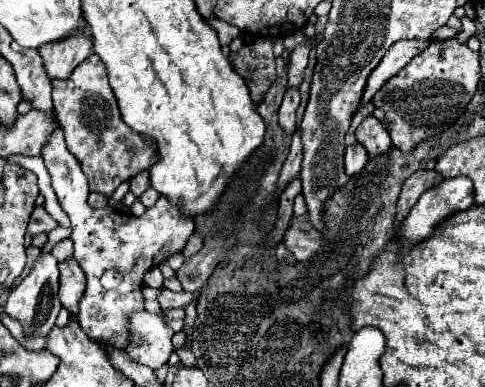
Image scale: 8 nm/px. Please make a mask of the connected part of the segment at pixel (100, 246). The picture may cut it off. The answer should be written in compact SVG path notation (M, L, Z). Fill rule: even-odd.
M62 130L52 134L52 142L44 146L42 158L52 176L52 188L58 202L72 222L70 238L74 240L74 258L86 274L86 292L80 300L80 314L76 320L88 338L104 342L110 348L126 350L132 344L128 330L130 318L134 312L144 310L144 274L168 256L182 252L194 232L194 220L184 218L164 196L160 196L158 202L140 218L110 206L102 210L90 208L86 202L90 194L88 180L76 158L66 148Z

